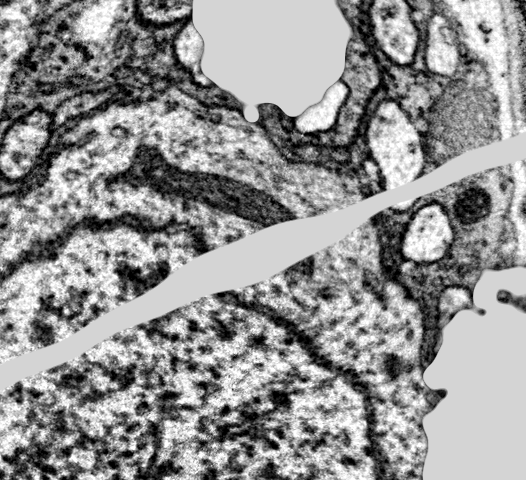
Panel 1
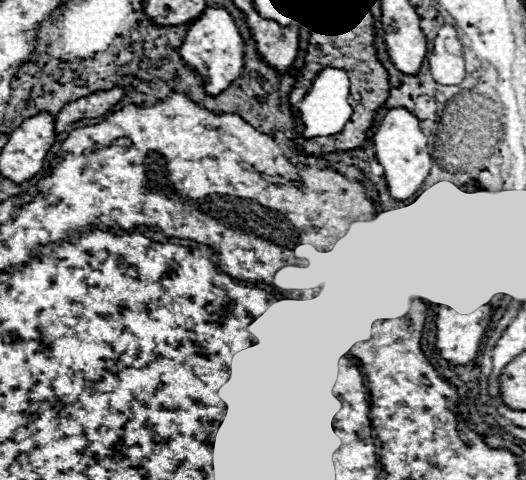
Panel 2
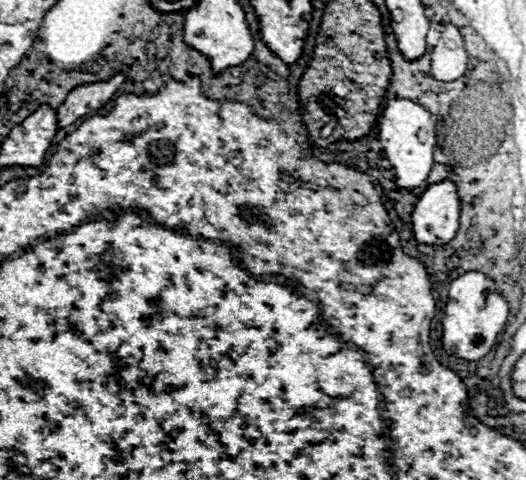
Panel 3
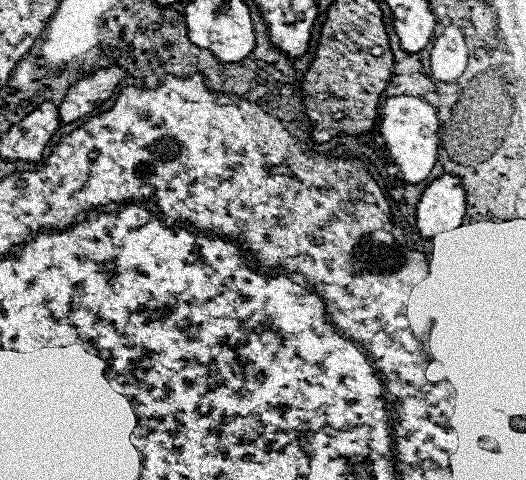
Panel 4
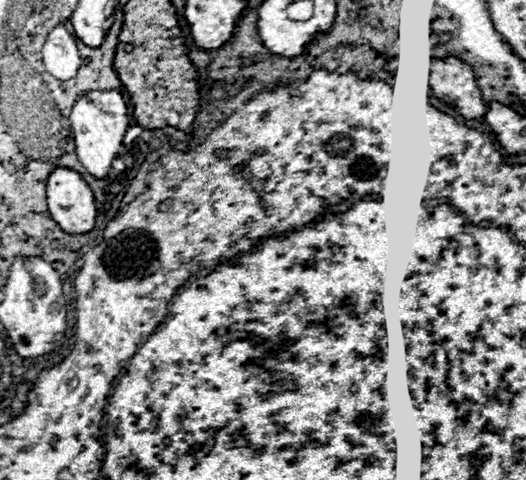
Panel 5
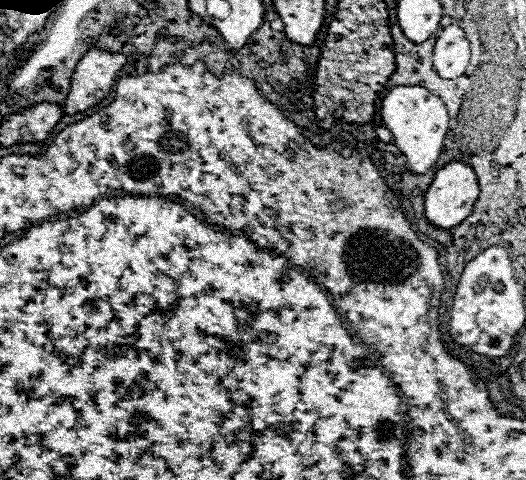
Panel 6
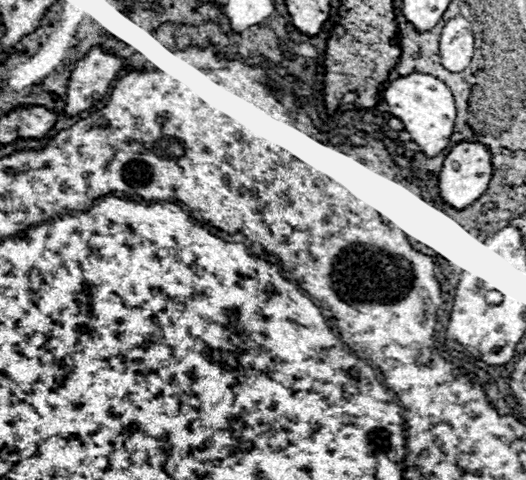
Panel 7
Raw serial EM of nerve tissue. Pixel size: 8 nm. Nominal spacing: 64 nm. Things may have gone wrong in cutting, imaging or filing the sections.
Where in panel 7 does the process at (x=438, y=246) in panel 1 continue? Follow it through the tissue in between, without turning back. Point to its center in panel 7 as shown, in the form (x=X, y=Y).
(x=468, y=168)

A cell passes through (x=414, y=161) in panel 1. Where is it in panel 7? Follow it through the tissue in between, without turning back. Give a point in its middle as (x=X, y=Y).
(x=423, y=101)

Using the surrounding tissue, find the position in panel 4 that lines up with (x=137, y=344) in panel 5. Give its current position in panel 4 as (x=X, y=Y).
(x=365, y=345)

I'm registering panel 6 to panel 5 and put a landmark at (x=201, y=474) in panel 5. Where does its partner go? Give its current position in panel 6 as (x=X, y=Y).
(x=295, y=475)

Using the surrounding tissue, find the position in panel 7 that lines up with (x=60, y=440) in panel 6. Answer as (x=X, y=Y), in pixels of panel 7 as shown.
(x=54, y=450)

